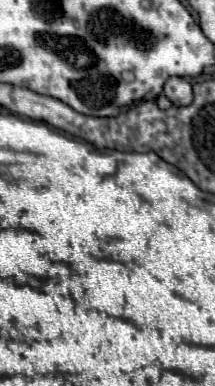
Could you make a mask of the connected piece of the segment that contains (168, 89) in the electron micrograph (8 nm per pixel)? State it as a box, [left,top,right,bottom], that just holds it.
[164,77,192,107]

